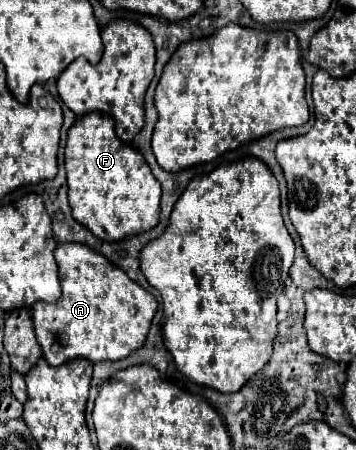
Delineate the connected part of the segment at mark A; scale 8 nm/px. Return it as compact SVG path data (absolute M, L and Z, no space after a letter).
M59 245L55 261L63 293L59 301L35 303L31 309L35 335L49 365L63 365L71 359L87 359L91 363L115 361L141 349L157 311L155 297L111 265L101 253L85 245Z

